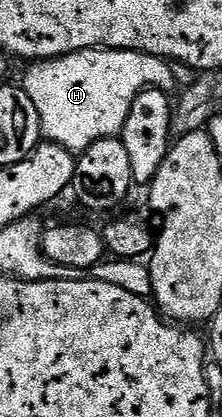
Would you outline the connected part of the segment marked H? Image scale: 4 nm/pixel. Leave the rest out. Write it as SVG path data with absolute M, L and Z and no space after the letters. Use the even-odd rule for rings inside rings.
M79 50L77 54L66 54L62 58L36 60L29 66L32 67L25 72L22 85L26 96L34 100L34 108L38 108L41 135L47 141L73 152L90 148L90 144L103 138L117 137L126 124L130 104L142 91L151 88L172 92L176 86L173 67L165 59L137 50Z

